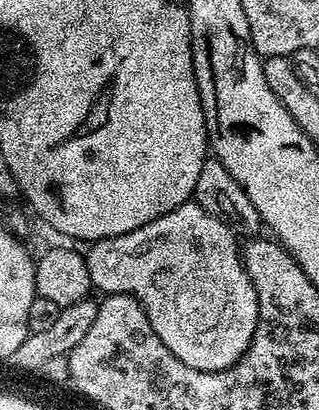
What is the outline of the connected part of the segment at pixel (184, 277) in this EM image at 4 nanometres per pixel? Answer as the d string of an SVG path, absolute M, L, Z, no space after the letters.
M195 200L178 205L173 211L145 223L145 227L137 227L137 231L101 239L88 249L91 250L86 250L85 256L92 286L103 295L123 293L137 299L153 331L157 331L157 339L181 363L197 371L216 373L232 369L245 356L259 325L259 300L253 279L243 266L241 241L234 229L209 215Z

